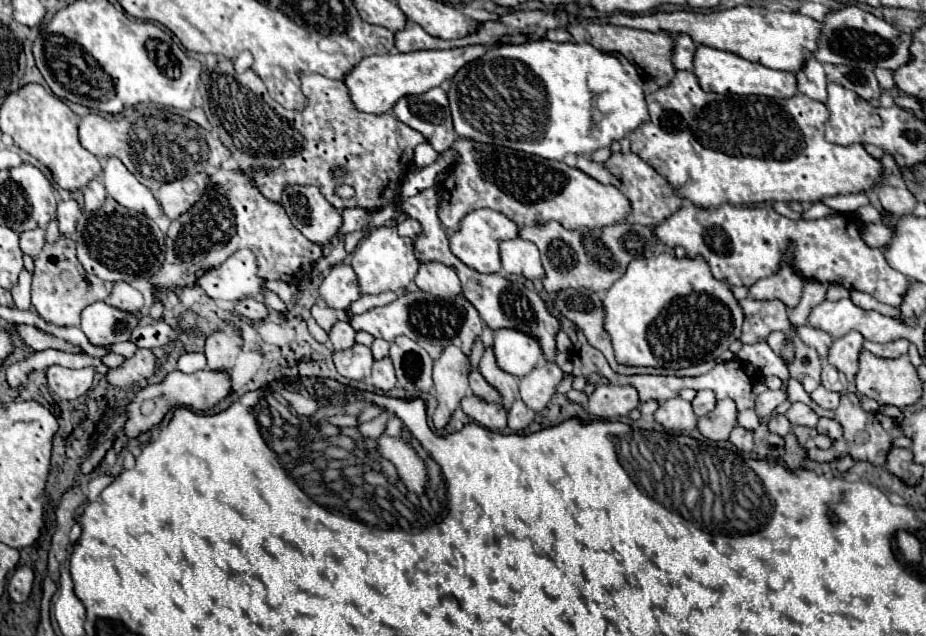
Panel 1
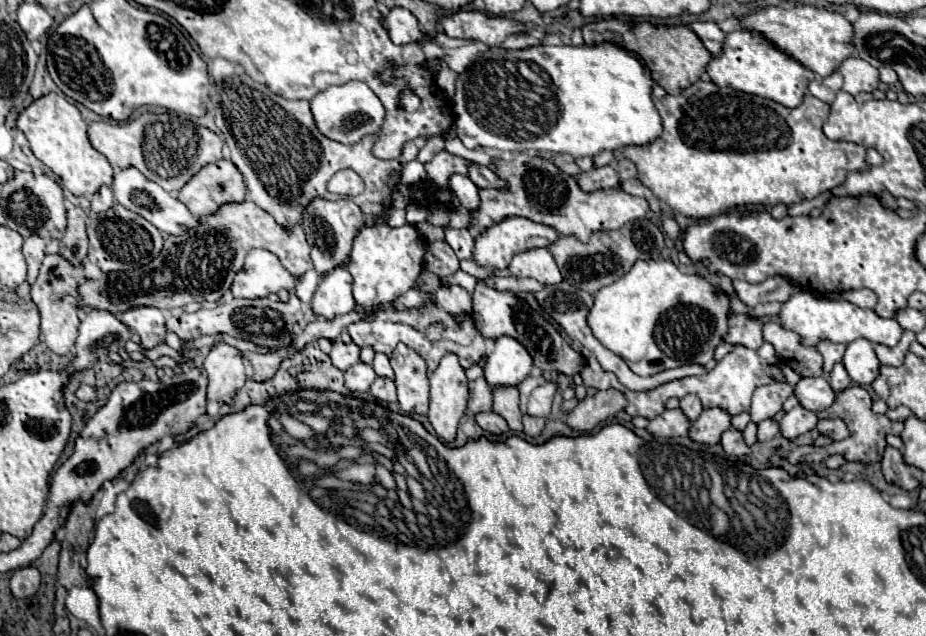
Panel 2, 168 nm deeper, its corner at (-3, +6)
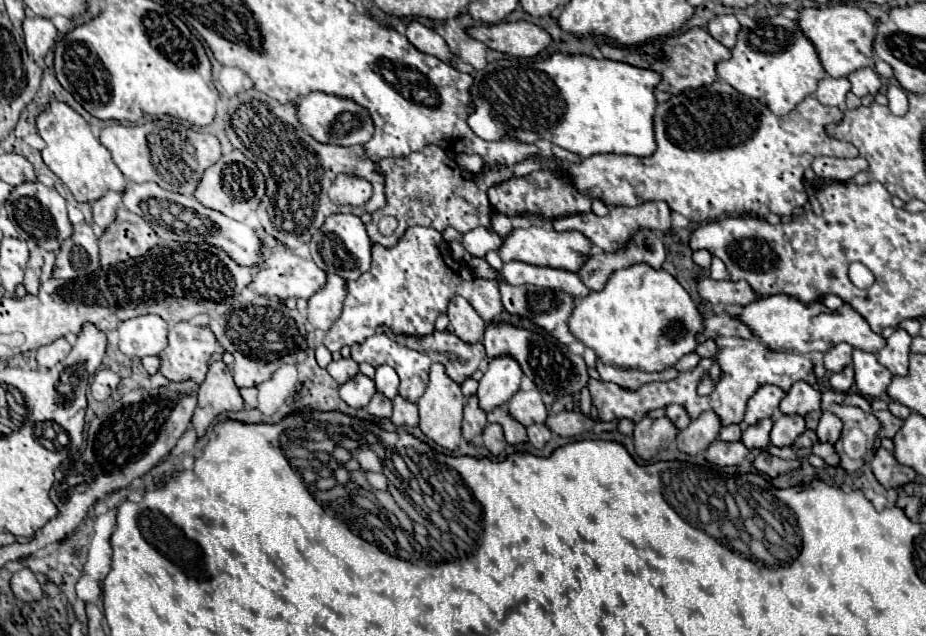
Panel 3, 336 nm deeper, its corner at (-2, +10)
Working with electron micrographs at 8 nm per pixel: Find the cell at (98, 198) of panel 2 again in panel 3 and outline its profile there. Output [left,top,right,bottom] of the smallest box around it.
[93,192,121,228]

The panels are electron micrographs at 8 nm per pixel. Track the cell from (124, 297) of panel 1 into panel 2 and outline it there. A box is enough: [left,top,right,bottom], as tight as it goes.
[118,306,166,348]

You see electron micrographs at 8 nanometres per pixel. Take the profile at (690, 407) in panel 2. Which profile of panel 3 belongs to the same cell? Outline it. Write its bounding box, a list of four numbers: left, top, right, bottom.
[665,404,691,430]

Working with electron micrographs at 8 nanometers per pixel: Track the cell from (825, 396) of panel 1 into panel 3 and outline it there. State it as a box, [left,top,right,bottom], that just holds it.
[779,382,821,416]

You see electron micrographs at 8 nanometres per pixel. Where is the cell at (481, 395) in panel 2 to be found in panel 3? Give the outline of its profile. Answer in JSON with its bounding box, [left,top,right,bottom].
[463,396,487,442]

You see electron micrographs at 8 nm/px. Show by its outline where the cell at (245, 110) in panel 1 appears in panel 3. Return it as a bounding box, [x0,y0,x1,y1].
[223,90,385,250]

